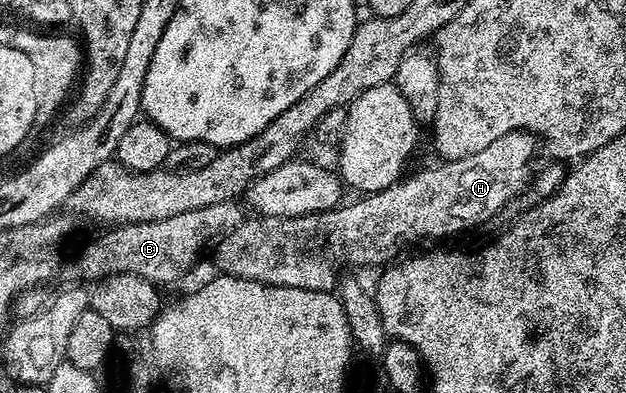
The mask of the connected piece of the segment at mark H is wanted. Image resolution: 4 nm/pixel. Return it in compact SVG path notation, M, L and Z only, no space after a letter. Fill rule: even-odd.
M512 131L499 137L499 141L491 141L487 149L479 149L479 153L471 157L438 162L438 167L425 167L422 171L415 172L410 179L402 178L387 189L357 197L354 203L346 202L334 210L323 211L320 215L299 215L286 219L274 215L246 218L236 229L216 240L212 248L213 263L222 275L234 275L272 287L332 292L333 282L337 279L337 271L333 267L380 268L382 265L392 264L404 247L409 247L420 239L445 239L448 235L469 231L472 227L495 218L508 205L509 199L528 188L535 171L533 158L537 155L537 147L539 151L536 135L529 131Z

